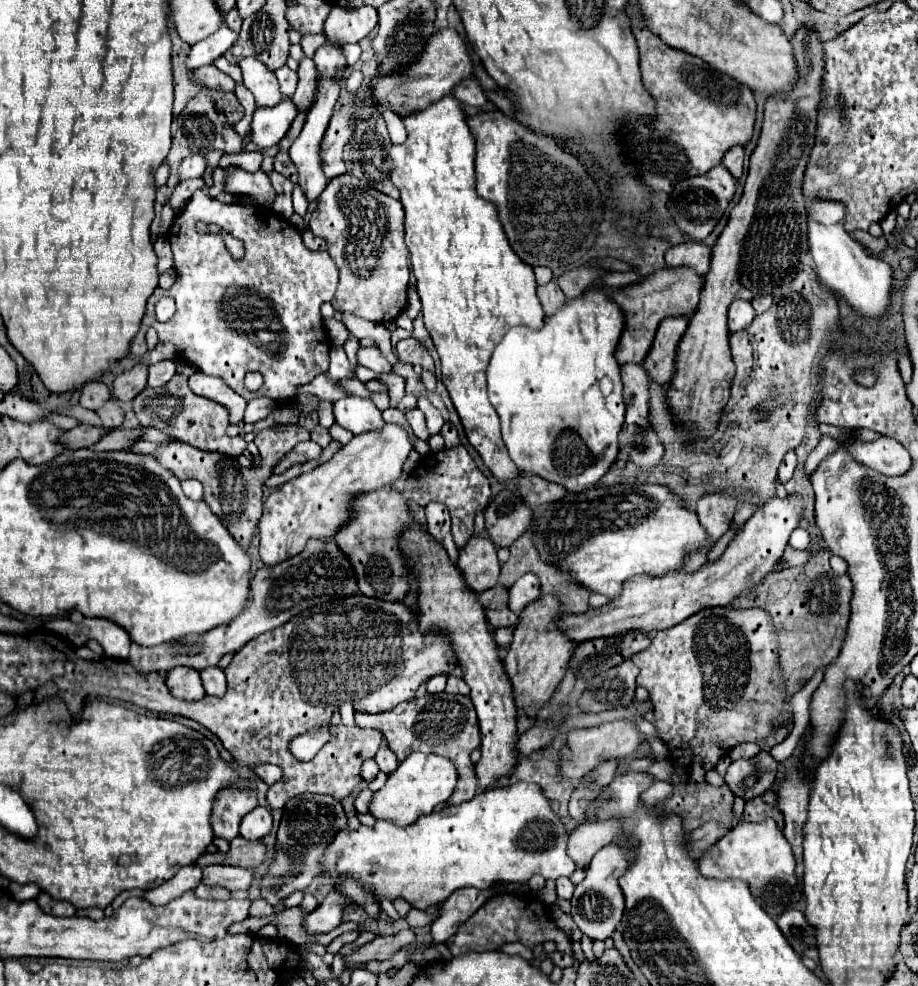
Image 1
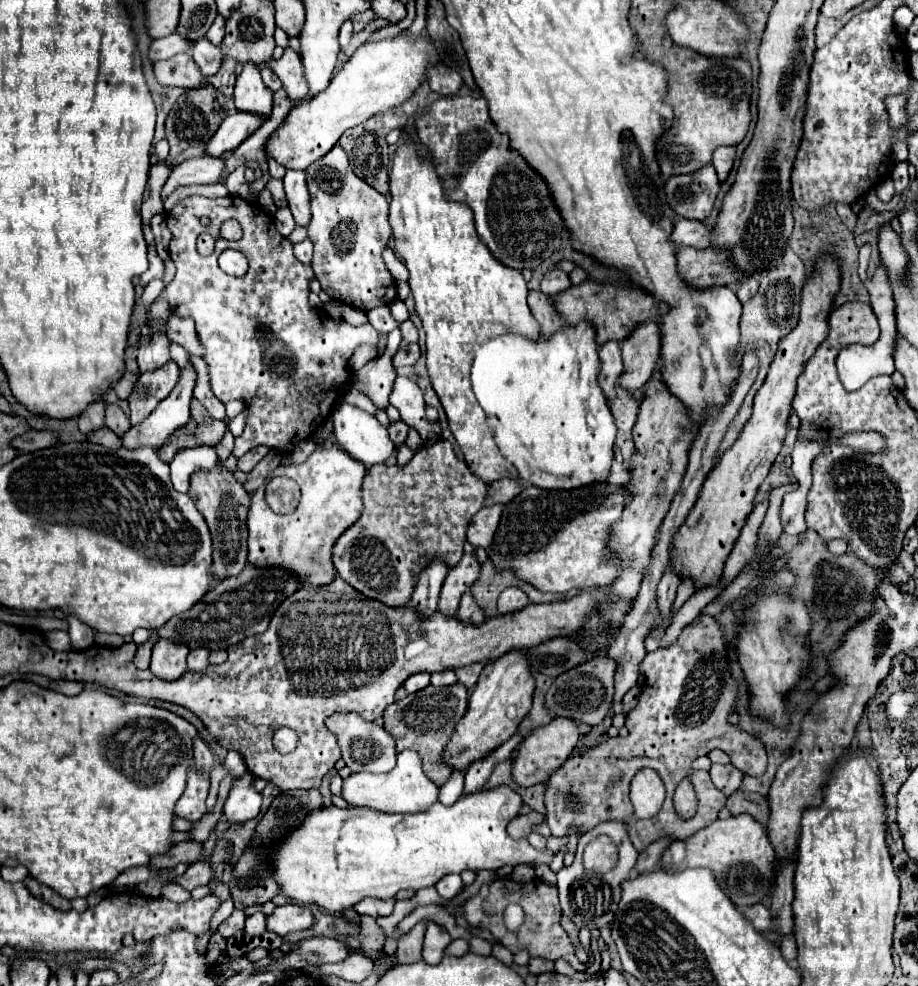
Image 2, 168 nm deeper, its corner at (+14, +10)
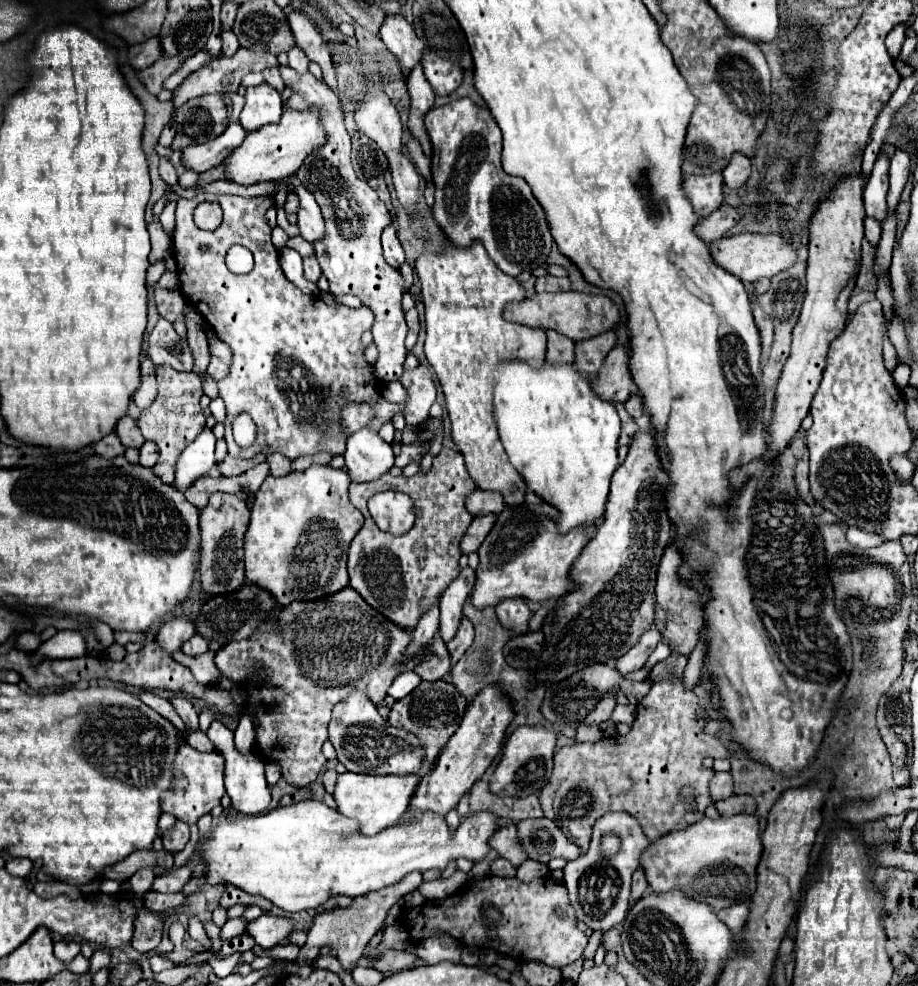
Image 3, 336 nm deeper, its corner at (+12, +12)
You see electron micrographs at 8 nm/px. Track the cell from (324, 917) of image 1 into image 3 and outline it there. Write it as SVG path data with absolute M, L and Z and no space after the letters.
M262 914L258 920L254 920L246 926L246 932L254 938L254 942L258 946L268 950L268 948L276 946L280 940L284 940L292 928L294 928L292 920L288 920L288 918Z

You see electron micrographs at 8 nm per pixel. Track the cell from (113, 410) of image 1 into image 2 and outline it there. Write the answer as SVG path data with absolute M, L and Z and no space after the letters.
M106 404L106 418L104 418L104 422L118 436L124 434L124 430L128 430L128 426L130 426L130 420L126 418L126 414L120 410L118 404Z

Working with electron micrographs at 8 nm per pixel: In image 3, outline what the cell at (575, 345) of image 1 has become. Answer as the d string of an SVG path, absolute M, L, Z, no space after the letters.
M502 362L496 366L496 384L494 384L494 418L498 422L498 432L500 432L500 440L504 444L504 450L512 462L512 466L520 472L520 476L524 478L528 490L532 490L534 494L538 494L542 500L546 500L550 506L554 506L558 510L558 520L556 520L556 526L558 526L558 532L566 534L574 528L582 528L582 526L598 526L602 522L602 516L604 516L604 504L606 504L606 498L608 498L608 492L610 492L610 478L618 466L618 436L620 436L620 418L616 414L616 408L612 402L606 402L606 400L600 400L596 396L596 392L590 388L590 382L584 380L578 370L574 368L574 364L562 364L562 366L556 366L556 364L544 364L542 368L530 368L528 364L522 364L522 362Z

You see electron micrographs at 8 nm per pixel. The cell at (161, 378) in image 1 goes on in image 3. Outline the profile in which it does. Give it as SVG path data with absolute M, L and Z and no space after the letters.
M160 318L148 338L148 358L158 364L168 364L178 372L192 372L194 356L184 338L180 338L174 326Z

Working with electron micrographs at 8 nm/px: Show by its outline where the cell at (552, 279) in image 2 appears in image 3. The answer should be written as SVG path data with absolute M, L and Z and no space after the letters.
M540 276L536 278L536 292L566 292L570 290L568 278L556 278L556 276Z

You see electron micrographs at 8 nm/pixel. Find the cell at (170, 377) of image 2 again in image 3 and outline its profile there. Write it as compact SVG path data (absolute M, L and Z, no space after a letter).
M158 366L156 376L158 376L158 400L150 408L142 410L142 414L138 418L138 428L142 430L146 440L156 442L156 446L158 446L160 460L154 466L154 472L158 474L158 478L164 484L172 484L174 482L174 468L176 468L180 452L206 426L206 416L200 408L200 396L204 394L202 392L202 378L204 376L194 374L194 372L178 372L170 366Z

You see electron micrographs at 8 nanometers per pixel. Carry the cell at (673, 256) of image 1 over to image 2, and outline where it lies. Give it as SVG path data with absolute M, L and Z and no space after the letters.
M680 220L676 222L670 240L676 246L692 246L692 248L708 248L710 246L710 230L698 220Z

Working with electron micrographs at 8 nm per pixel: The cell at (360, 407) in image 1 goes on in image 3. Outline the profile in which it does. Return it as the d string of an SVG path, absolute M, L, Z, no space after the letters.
M362 428L348 438L344 460L352 482L378 480L378 476L394 466L392 446L368 428Z

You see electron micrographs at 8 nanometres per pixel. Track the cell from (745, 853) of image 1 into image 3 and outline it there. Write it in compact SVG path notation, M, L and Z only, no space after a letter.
M756 816L704 818L686 830L670 832L652 842L640 854L640 866L646 872L654 894L682 890L692 900L704 902L714 910L748 902L756 888L756 866L762 854L762 842Z

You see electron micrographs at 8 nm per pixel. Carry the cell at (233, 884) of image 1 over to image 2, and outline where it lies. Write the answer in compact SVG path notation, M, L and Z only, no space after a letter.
M194 862L188 866L188 870L176 880L180 886L184 886L186 890L194 890L196 886L202 886L202 884L208 884L214 876L214 870L212 870L212 864L210 862Z

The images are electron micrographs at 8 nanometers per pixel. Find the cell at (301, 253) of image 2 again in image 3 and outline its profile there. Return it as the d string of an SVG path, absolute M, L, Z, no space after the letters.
M304 258L304 274L306 274L306 278L310 280L310 282L318 282L318 278L320 278L320 266L318 266L318 262L316 262L316 258Z

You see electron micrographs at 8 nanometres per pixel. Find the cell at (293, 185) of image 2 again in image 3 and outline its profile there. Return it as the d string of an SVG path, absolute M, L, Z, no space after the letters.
M298 186L296 194L300 198L300 210L298 210L298 228L300 228L300 236L308 242L316 242L324 238L324 218L320 212L320 206L316 204L314 196Z

